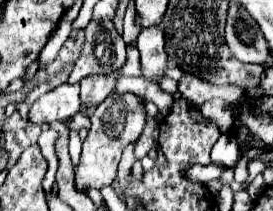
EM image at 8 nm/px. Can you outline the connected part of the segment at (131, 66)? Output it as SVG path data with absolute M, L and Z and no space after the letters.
M134 43L126 47L126 63L122 67L122 75L130 75L130 77L140 75L140 57L138 57L138 49Z

